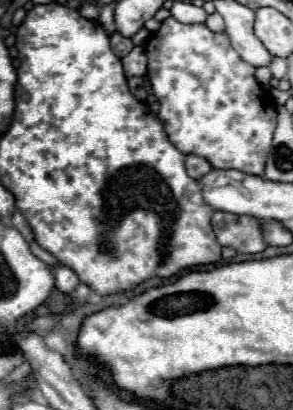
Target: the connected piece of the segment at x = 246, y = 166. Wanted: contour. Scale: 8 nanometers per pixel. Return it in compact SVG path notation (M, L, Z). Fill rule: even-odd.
M170 16L162 22L160 30L146 40L144 48L148 54L148 78L154 96L160 102L158 116L166 124L170 142L184 154L206 158L216 170L234 168L244 174L264 176L276 128L276 108L268 102L266 92L256 82L256 68L240 58L240 54L230 46L228 36L224 32L212 32L206 24L182 24Z

